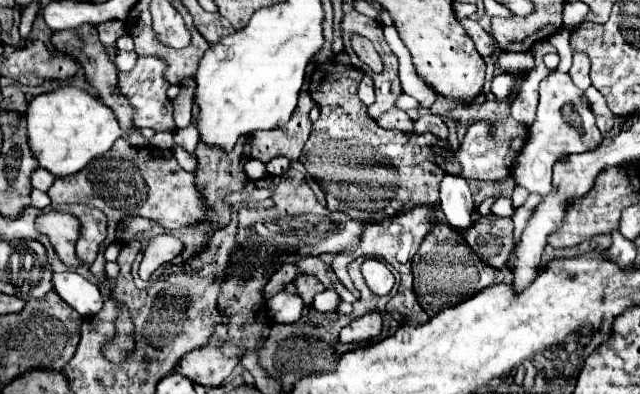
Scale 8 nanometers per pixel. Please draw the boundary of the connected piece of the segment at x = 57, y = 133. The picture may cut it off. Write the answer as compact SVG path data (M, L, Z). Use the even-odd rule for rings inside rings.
M72 85L34 97L26 111L26 125L32 157L38 161L38 167L50 171L54 177L68 177L82 171L96 155L106 153L122 135L114 113L100 99Z

